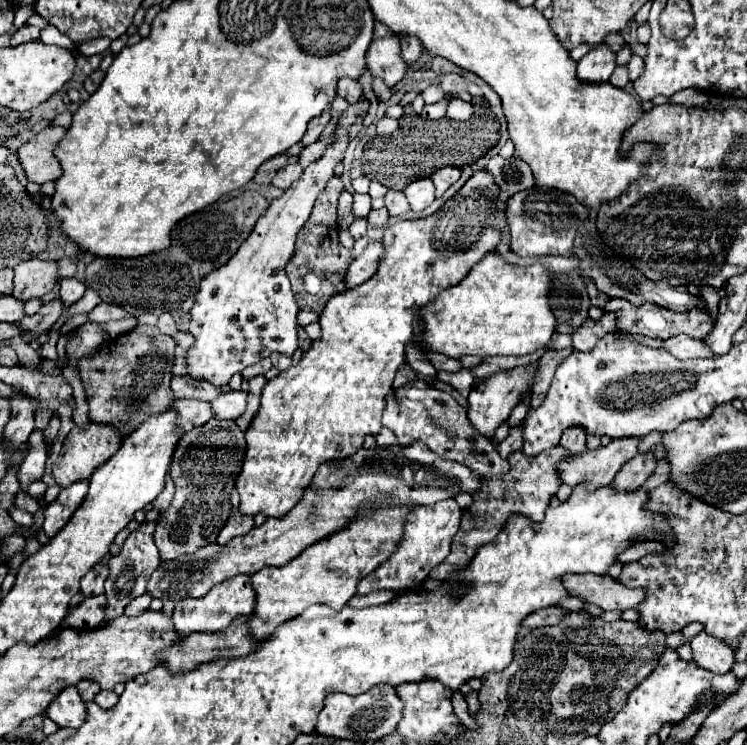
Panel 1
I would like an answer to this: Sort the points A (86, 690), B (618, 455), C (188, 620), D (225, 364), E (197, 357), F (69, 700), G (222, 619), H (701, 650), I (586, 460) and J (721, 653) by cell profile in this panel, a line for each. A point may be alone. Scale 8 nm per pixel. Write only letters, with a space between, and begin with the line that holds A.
A
B I
C G
D E
F
H J

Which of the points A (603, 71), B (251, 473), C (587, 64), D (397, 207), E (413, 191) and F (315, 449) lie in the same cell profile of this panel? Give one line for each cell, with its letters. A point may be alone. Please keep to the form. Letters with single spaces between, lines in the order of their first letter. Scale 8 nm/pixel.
A C
B F
D
E

